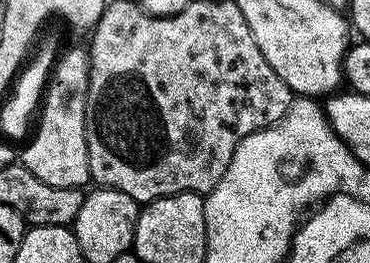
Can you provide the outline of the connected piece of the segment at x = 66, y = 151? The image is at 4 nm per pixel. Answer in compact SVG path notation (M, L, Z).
M86 49L66 50L58 55L49 75L50 81L45 87L38 111L39 127L23 154L21 150L21 164L29 168L37 180L45 180L45 184L53 184L53 188L83 188L91 182L87 147L87 93L91 55Z

